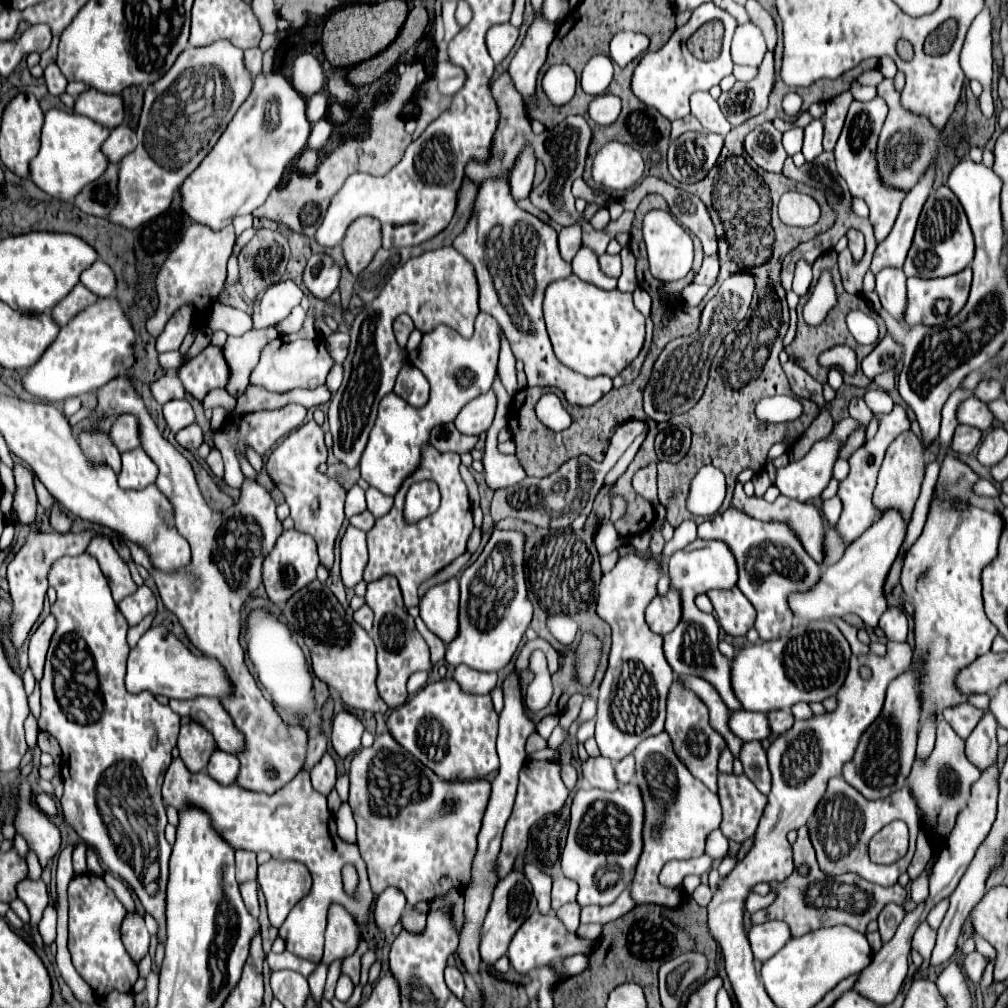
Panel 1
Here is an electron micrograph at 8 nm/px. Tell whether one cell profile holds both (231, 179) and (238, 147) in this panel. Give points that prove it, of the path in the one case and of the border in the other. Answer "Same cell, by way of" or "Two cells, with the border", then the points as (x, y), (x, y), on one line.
Same cell, by way of (235, 163)

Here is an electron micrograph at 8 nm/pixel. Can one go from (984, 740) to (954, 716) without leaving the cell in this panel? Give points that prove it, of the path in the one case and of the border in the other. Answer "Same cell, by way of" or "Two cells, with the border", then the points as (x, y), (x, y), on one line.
Two cells, with the border (965, 740), (971, 735), (971, 732), (973, 732), (973, 730), (977, 727), (978, 721), (981, 721), (981, 718), (985, 715), (986, 709)

